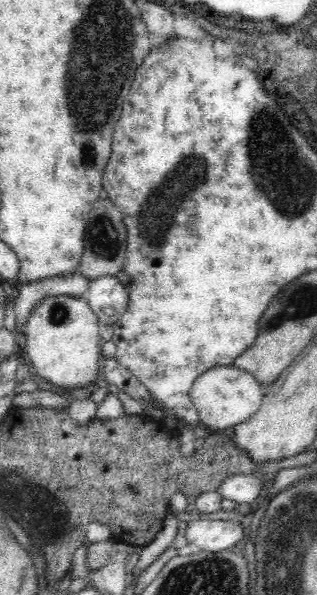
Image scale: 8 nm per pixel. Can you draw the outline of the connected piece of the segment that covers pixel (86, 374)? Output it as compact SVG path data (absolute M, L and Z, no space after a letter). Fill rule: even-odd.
M65 294L45 296L33 306L26 324L26 346L23 351L31 359L36 375L61 387L85 385L95 379L102 353L101 325L82 297Z

